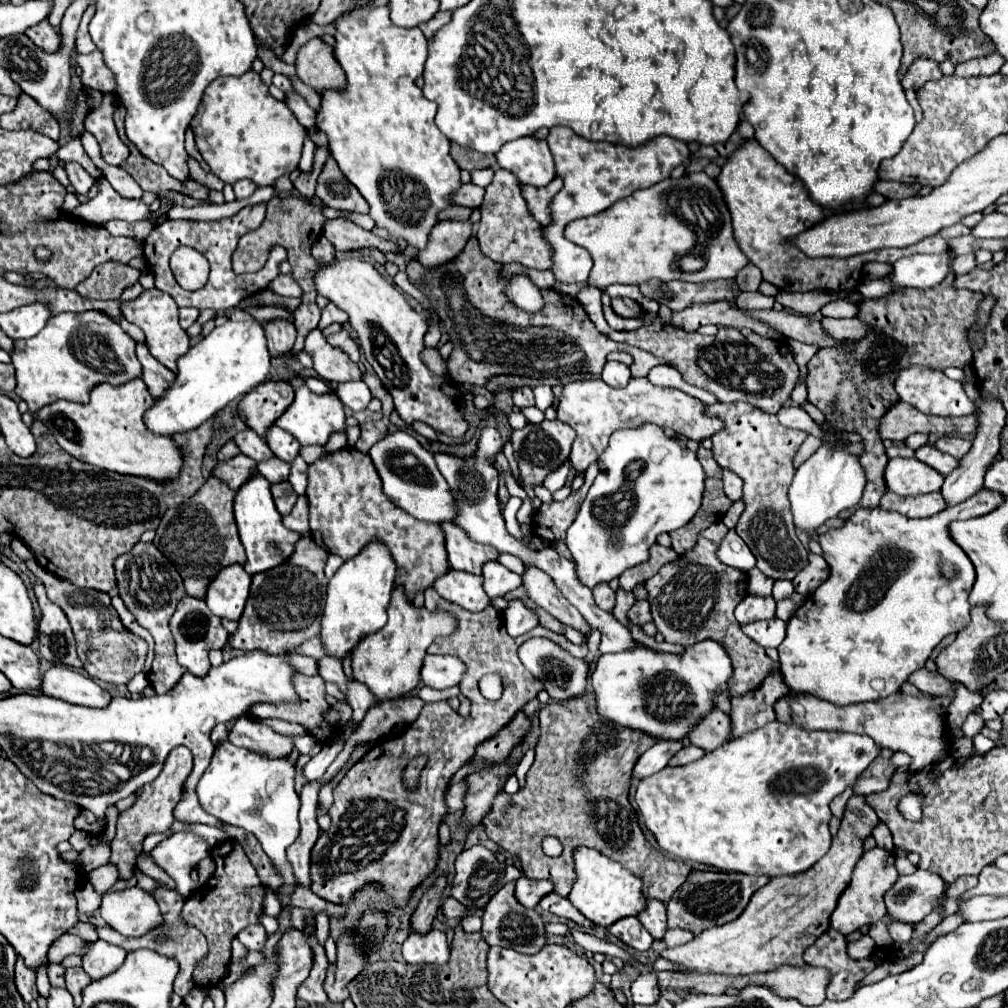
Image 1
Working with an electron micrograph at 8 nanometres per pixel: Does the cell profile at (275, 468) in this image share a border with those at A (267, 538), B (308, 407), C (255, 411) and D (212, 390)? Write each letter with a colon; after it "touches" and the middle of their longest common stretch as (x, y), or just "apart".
A: touches (264, 478)
B: apart
C: apart
D: apart

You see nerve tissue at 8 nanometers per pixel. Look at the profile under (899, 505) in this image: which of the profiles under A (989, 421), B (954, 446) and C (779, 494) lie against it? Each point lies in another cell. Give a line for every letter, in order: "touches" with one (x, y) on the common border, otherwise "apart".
A: touches (944, 498)
B: apart
C: apart

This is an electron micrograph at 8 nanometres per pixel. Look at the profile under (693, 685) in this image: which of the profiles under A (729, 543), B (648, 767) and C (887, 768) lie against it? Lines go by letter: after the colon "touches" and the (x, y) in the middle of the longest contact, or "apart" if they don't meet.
A: apart
B: touches (672, 739)
C: apart

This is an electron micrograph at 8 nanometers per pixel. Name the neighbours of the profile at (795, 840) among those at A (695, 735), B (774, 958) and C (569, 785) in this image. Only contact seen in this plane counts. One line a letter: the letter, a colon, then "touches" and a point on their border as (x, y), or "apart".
A: touches (718, 747)
B: touches (809, 868)
C: touches (676, 857)

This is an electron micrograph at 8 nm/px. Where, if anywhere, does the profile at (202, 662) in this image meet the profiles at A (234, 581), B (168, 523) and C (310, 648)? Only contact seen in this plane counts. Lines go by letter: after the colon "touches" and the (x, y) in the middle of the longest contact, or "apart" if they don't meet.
A: touches (211, 610)
B: touches (194, 596)
C: apart

